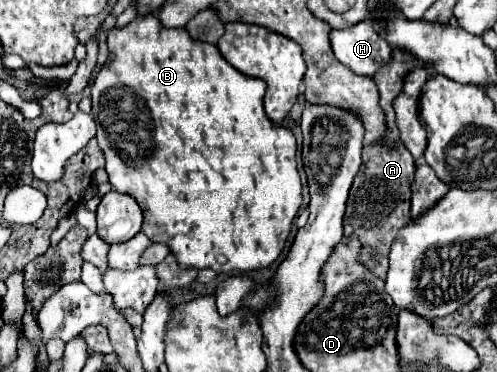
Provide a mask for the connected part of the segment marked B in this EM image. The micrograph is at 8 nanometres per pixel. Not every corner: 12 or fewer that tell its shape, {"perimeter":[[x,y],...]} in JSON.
{"perimeter":[[109,30],[105,170],[181,268],[273,264],[303,202],[265,82]]}

